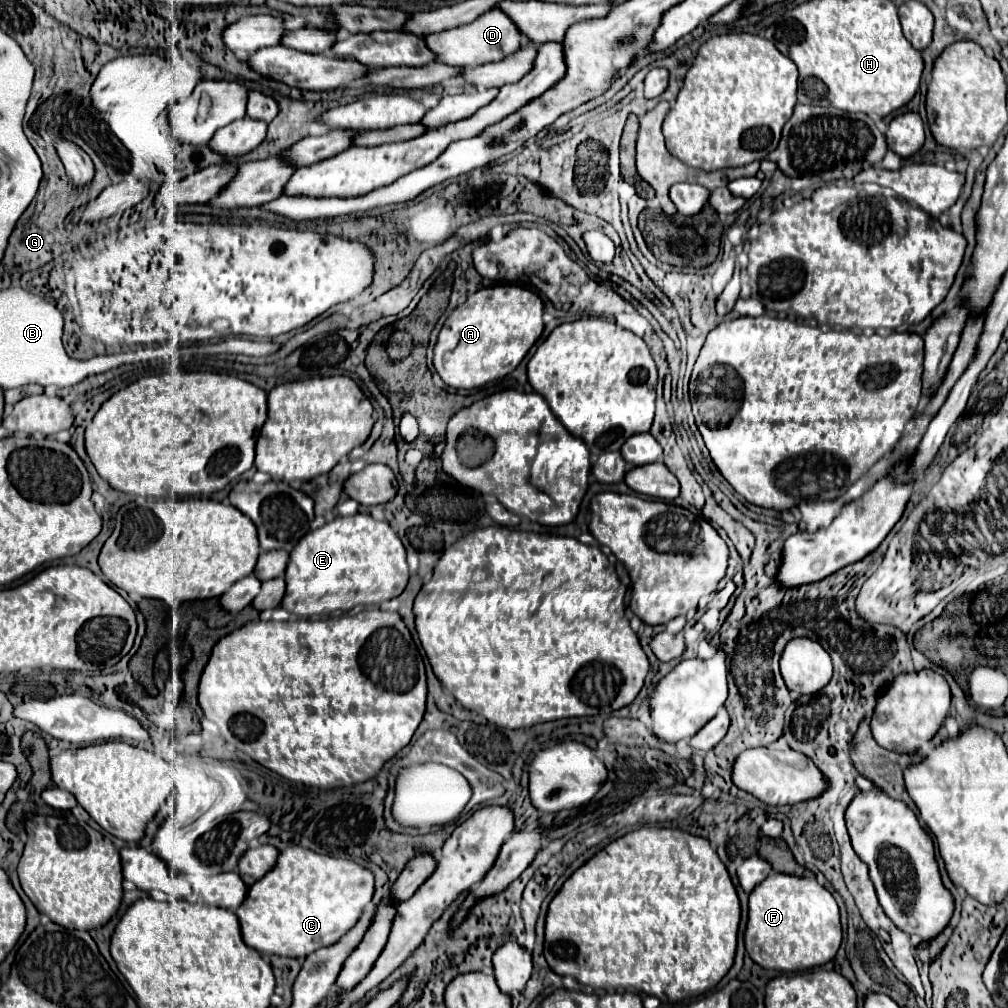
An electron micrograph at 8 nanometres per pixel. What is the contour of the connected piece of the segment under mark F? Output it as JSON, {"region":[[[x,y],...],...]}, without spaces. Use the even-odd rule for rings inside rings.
{"region":[[[771,873],[749,895],[749,923],[745,931],[747,955],[777,971],[797,971],[831,961],[841,945],[843,931],[835,897],[815,879]]]}

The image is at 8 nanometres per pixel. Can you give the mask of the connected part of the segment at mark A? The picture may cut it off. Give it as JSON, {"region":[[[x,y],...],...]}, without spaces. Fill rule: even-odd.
{"region":[[[493,285],[473,293],[445,321],[433,365],[445,385],[475,389],[509,375],[543,333],[543,301],[521,285]]]}

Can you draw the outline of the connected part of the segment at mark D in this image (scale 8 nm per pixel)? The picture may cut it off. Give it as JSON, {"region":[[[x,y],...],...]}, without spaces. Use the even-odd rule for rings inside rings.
{"region":[[[491,9],[489,13],[483,13],[481,17],[477,17],[477,21],[469,25],[461,25],[441,33],[431,33],[425,39],[429,49],[437,53],[439,61],[459,67],[477,67],[489,61],[501,61],[501,57],[515,53],[521,47],[523,35],[509,15],[505,15],[501,9]]]}

